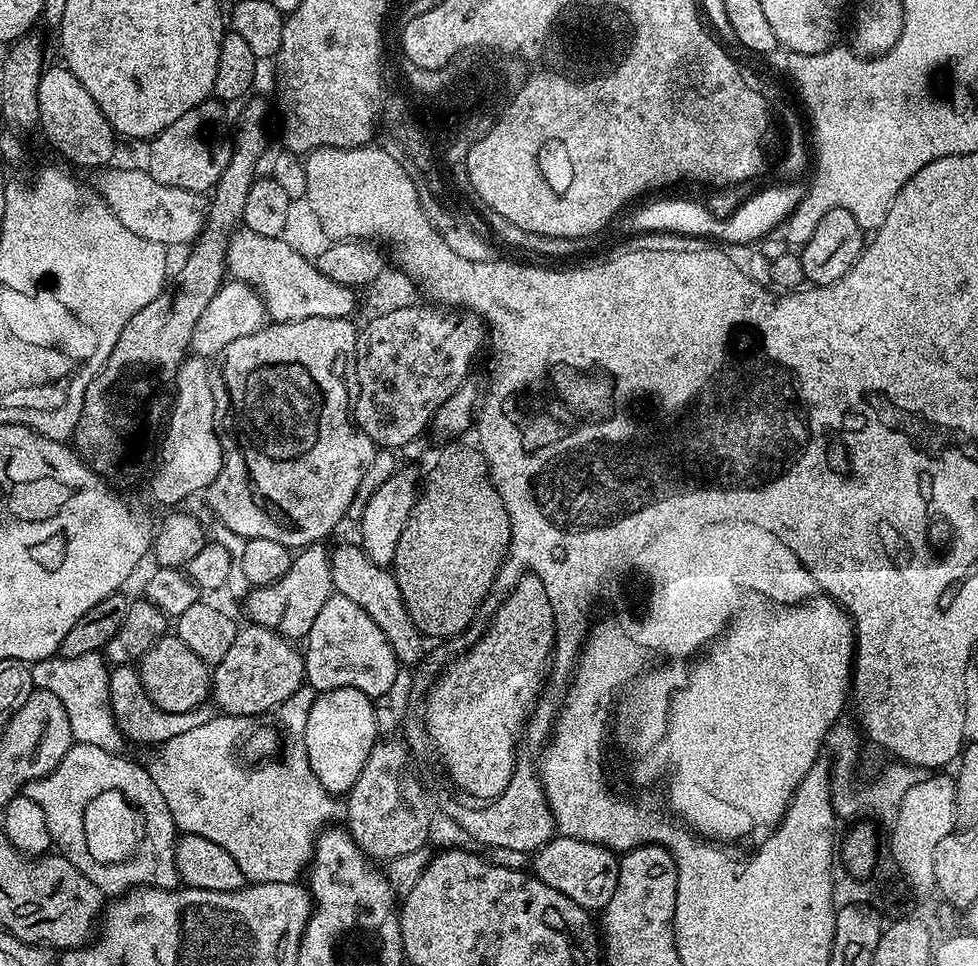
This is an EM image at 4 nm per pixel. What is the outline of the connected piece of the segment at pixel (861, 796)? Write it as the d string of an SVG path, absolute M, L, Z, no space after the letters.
M841 714L830 726L826 752L832 765L830 782L832 811L842 820L871 818L882 826L884 824L886 828L891 827L897 818L898 806L902 806L902 798L906 798L906 790L910 790L910 786L926 779L930 774L929 769L915 768L913 764L903 762L892 762L892 765L872 785L856 789L856 767L860 764L860 740L862 744L861 729L851 715Z

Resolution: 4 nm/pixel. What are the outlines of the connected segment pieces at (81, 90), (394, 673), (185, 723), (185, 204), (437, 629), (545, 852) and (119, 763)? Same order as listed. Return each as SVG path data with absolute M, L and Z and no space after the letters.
M66 66L45 67L38 86L39 127L44 128L48 140L69 160L80 168L103 169L108 159L116 152L118 134L110 126L106 114L98 110L98 102L90 98L90 93Z
M339 594L331 596L326 606L322 606L303 644L304 678L318 694L353 688L373 698L384 698L396 687L402 671L386 634L374 626L374 618L370 618L362 606Z
M115 665L109 675L110 706L115 722L127 741L161 746L168 739L209 722L216 714L215 707L210 704L183 711L182 714L170 714L161 710L145 694L139 671L133 665Z
M143 167L111 168L103 173L104 189L98 196L118 218L118 222L126 226L126 230L138 234L138 238L165 246L188 246L200 235L206 219L206 200L203 195L182 190L178 186L162 186L162 182L154 179Z
M448 442L428 476L426 472L426 479L406 522L406 530L402 530L402 538L398 538L398 550L394 550L390 565L398 590L402 590L402 602L406 602L410 618L424 634L456 632L474 619L476 600L483 598L484 588L495 583L496 570L512 540L510 518L504 512L498 490L492 485L487 458L479 447L456 443L460 442Z
M554 838L539 848L531 857L531 871L546 886L566 894L570 902L589 910L603 910L610 898L614 898L614 886L618 886L620 861L617 853L594 842L582 842L578 838Z
M73 743L70 762L58 765L41 780L31 780L22 789L22 795L30 798L30 802L38 802L42 814L46 814L46 826L59 855L66 857L90 882L112 898L132 888L174 888L180 884L176 869L178 831L164 795L143 763L140 765L122 756L99 746Z

